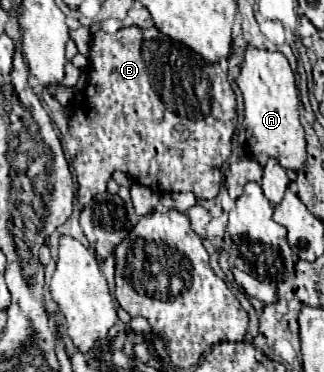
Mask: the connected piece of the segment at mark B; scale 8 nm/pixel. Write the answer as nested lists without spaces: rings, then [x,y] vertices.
[[[128,26],[128,28],[120,28],[116,34],[104,34],[104,32],[96,32],[92,36],[92,46],[90,46],[90,66],[86,70],[88,74],[88,84],[84,88],[84,114],[74,114],[72,122],[70,122],[70,134],[72,138],[78,140],[80,152],[74,158],[74,174],[78,178],[78,202],[82,206],[86,206],[92,196],[100,194],[106,190],[106,182],[112,176],[114,170],[122,170],[126,172],[134,182],[148,186],[150,190],[154,190],[156,194],[164,194],[164,192],[194,192],[196,198],[206,200],[206,198],[214,198],[220,190],[222,184],[222,176],[220,176],[220,168],[224,164],[224,160],[230,156],[230,144],[232,144],[232,134],[234,128],[238,124],[236,120],[236,98],[234,92],[228,84],[226,72],[220,68],[220,64],[208,64],[200,54],[196,54],[194,50],[190,50],[188,46],[184,46],[182,42],[176,42],[164,34],[160,34],[158,30],[142,30],[138,26]]]

